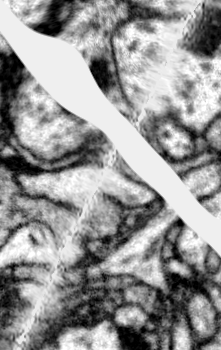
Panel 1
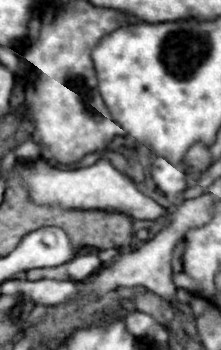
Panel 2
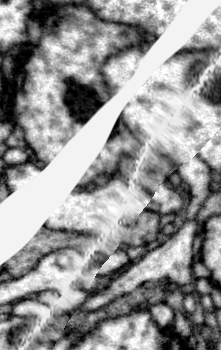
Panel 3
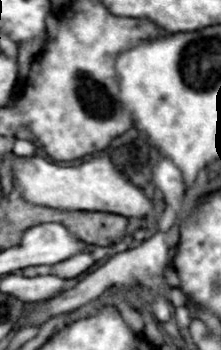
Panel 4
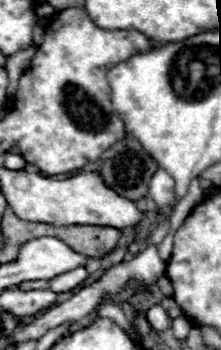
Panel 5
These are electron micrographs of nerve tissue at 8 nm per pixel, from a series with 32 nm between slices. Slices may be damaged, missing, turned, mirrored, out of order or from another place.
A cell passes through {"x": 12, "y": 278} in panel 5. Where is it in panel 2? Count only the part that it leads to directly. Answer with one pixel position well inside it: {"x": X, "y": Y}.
{"x": 45, "y": 248}

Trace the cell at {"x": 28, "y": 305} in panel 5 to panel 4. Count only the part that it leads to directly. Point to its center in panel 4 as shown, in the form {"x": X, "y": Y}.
{"x": 39, "y": 289}

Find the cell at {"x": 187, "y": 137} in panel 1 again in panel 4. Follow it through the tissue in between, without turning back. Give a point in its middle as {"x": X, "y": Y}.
{"x": 167, "y": 176}

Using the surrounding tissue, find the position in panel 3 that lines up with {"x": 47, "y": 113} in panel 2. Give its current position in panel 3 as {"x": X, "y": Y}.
{"x": 38, "y": 117}

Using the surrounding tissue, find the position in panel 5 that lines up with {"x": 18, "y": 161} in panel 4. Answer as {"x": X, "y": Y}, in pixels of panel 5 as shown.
{"x": 10, "y": 176}

